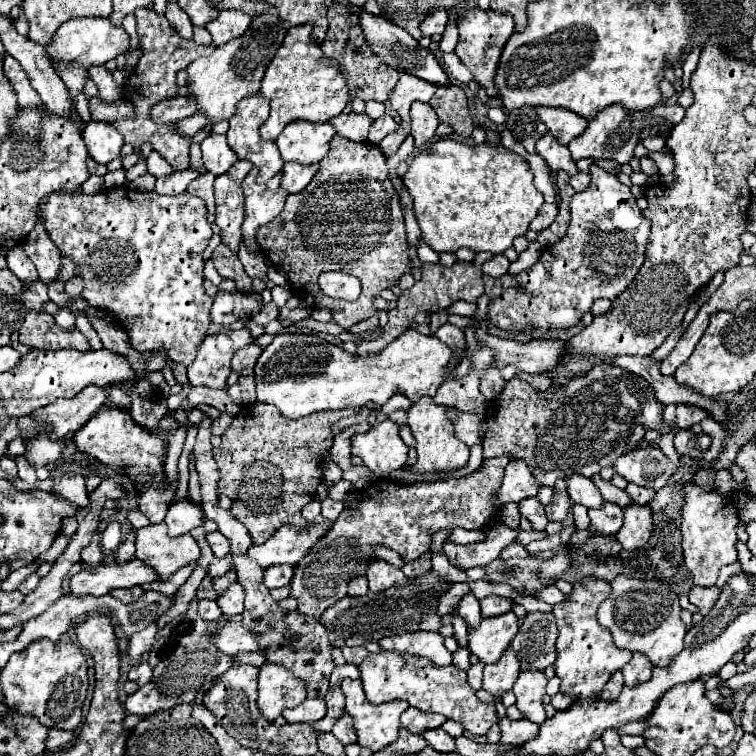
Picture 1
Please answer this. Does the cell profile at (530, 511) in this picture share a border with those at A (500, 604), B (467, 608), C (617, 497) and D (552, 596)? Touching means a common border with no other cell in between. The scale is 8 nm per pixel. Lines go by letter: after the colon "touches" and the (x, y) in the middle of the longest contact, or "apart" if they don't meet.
A: apart
B: apart
C: apart
D: apart

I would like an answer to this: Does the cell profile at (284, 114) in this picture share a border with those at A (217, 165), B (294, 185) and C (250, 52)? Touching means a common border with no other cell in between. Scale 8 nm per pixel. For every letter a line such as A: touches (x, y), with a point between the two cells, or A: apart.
A: apart
B: apart
C: touches (271, 59)

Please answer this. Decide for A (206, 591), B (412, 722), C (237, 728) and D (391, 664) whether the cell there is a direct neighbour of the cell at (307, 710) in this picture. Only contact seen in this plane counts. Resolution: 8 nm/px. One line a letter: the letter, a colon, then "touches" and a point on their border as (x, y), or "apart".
A: apart
B: apart
C: touches (301, 723)
D: apart

